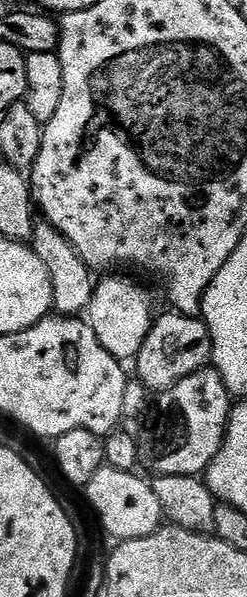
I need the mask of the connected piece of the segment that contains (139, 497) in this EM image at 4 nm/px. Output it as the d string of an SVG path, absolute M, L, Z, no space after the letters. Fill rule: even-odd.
M104 465L89 480L85 494L109 537L119 542L128 542L134 538L144 538L164 525L165 519L161 500L157 500L157 492L153 492L148 479L138 478L135 472L117 472L117 468Z

